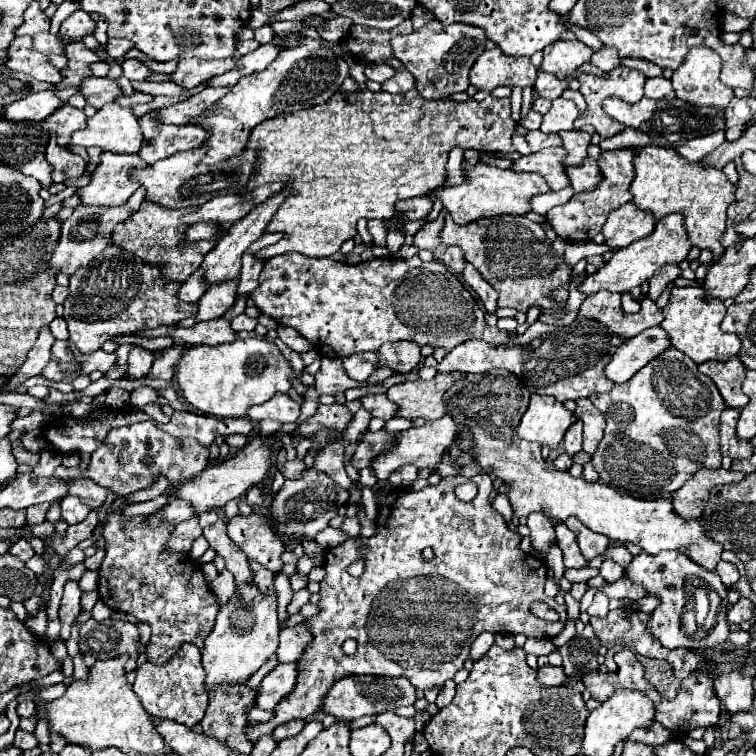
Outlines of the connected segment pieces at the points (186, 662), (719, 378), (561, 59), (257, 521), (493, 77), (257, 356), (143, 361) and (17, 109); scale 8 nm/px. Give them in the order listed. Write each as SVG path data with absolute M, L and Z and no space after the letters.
M184 644L168 664L156 666L146 662L136 672L134 692L142 700L148 714L164 720L174 720L178 724L184 724L186 728L198 726L198 722L204 718L204 710L208 706L208 690L204 690L204 668L200 662L202 654L194 644Z
M732 356L728 362L708 360L698 366L698 370L714 380L728 408L744 408L748 404L748 396L742 392L742 380L746 376L746 368L738 356Z
M568 40L568 42L554 42L548 44L544 48L544 62L542 62L542 70L544 72L564 72L566 76L574 74L582 64L590 62L592 56L592 48L586 46L580 40Z
M254 512L248 516L238 514L232 520L228 520L226 528L230 540L236 546L240 546L240 550L248 558L260 562L264 568L272 570L274 574L282 570L280 556L286 548L266 516Z
M498 48L492 50L484 50L482 56L476 60L476 64L470 70L470 82L478 88L478 90L494 90L496 86L534 86L538 76L538 70L530 64L528 56L508 56L504 52L500 52Z
M256 336L236 340L232 344L190 346L180 358L174 378L182 398L200 410L200 414L216 418L240 418L246 416L250 406L272 398L274 392L288 392L292 388L290 378L294 378L294 372L274 342Z
M132 348L128 354L128 370L122 378L140 380L140 378L148 376L148 370L152 368L154 360L156 360L156 352L150 352L144 348Z
M36 92L30 94L24 100L12 102L4 110L4 118L8 120L46 120L50 114L54 114L58 108L62 108L66 102L60 102L54 92Z

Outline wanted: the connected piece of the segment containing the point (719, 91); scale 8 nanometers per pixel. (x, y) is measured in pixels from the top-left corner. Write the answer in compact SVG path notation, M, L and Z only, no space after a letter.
M694 46L684 56L684 62L674 70L672 84L676 96L696 104L724 110L734 98L734 90L720 82L720 56L714 50Z

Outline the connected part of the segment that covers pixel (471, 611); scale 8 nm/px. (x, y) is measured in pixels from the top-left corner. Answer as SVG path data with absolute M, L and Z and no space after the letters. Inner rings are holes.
M478 474L472 478L442 478L440 484L426 486L420 492L394 488L388 492L388 496L376 500L378 530L372 538L348 538L338 548L326 550L324 568L328 574L320 582L320 614L306 620L314 640L308 644L302 658L298 660L298 684L294 692L276 706L274 718L270 722L254 724L248 728L248 736L252 742L256 742L264 734L272 734L278 724L316 714L330 686L334 686L334 682L344 676L406 676L412 686L426 692L434 684L444 684L446 680L454 678L454 674L470 656L470 644L482 632L524 634L528 638L556 638L564 630L564 622L568 616L564 604L560 606L554 600L548 602L560 612L562 618L552 624L538 620L530 612L530 604L534 600L546 600L544 582L548 576L548 566L538 556L520 550L520 534L512 532L504 524L502 514L498 514L490 506L490 492L492 478L488 474ZM466 480L472 480L478 486L478 496L472 502L460 502L454 496L454 488ZM426 546L430 546L436 554L432 560L424 560L422 556L422 550ZM358 558L364 560L366 570L360 578L352 578L348 574L348 566ZM348 638L354 638L358 642L358 650L354 656L346 656L342 652L342 644Z

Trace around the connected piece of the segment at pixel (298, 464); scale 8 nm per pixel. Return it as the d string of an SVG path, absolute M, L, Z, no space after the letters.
M302 460L286 462L286 464L282 466L282 474L284 474L284 478L296 478L296 474L302 474L304 468L306 468L306 466L302 464Z

